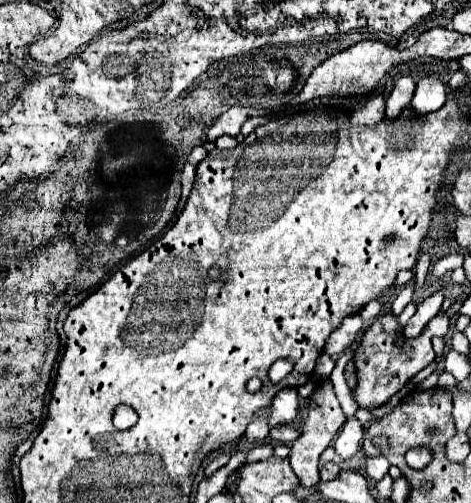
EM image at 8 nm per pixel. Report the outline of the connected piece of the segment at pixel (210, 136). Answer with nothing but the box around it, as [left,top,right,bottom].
[207,107,253,141]

